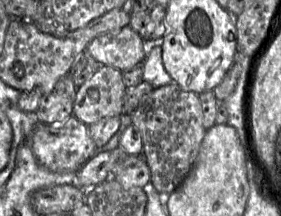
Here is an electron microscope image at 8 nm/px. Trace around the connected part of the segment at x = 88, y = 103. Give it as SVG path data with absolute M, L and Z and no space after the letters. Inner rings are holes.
M101 66L77 88L73 116L88 126L105 117L123 114L126 86L122 74L114 67Z

